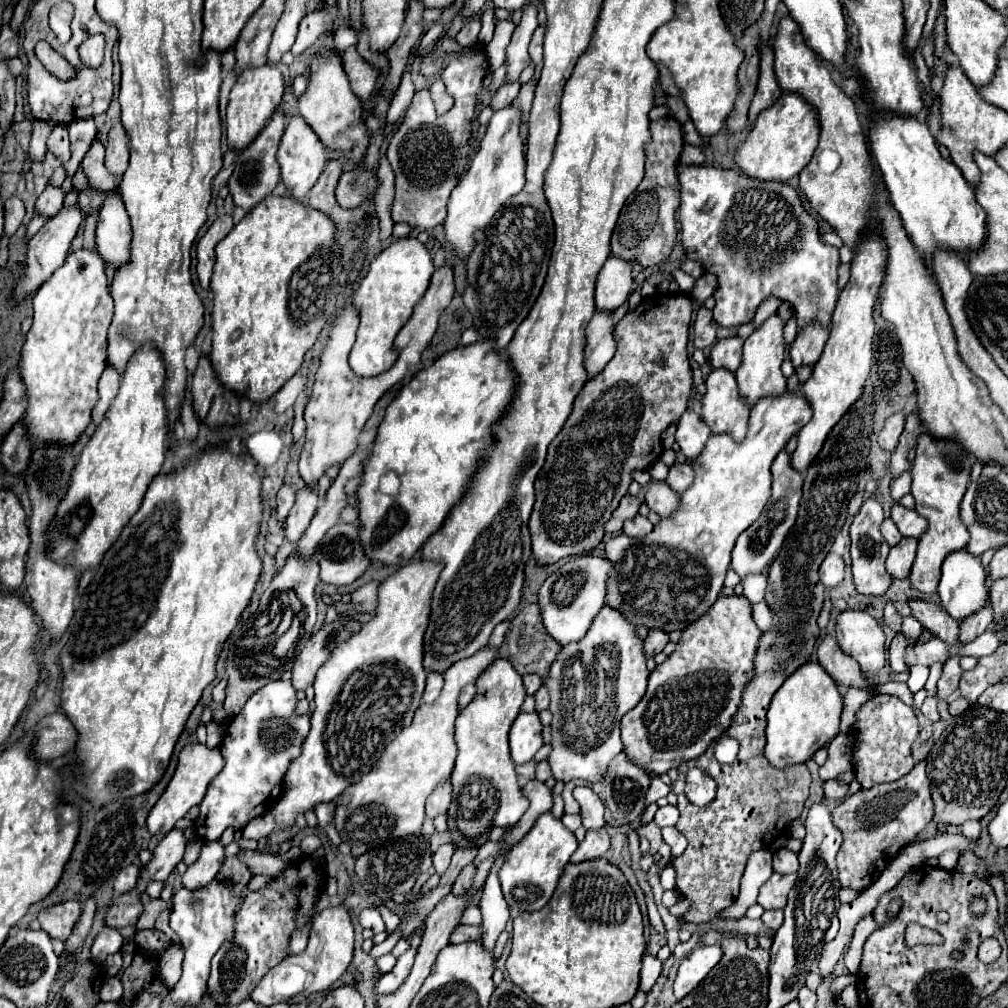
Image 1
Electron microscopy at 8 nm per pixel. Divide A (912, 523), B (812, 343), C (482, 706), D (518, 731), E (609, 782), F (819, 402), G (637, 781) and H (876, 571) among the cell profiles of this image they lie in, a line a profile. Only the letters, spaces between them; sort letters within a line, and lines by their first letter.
A
B
C
D
E G
F
H

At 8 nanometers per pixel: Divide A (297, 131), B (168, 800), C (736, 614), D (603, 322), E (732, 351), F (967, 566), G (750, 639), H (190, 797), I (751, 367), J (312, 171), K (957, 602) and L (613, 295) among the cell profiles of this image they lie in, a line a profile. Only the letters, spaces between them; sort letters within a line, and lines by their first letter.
A J
B H
C G
D
E
F K
I
L

